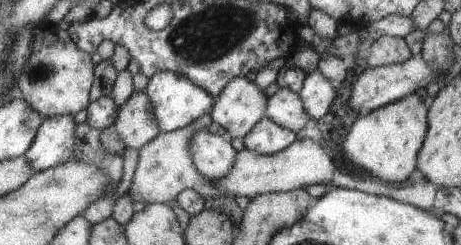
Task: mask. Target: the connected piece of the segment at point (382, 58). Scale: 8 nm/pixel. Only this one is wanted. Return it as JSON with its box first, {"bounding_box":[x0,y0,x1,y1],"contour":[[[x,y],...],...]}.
{"bounding_box":[366,35,413,67],"contour":[[[383,35],[371,45],[366,58],[369,66],[382,67],[405,64],[413,55],[410,44],[404,38]]]}

